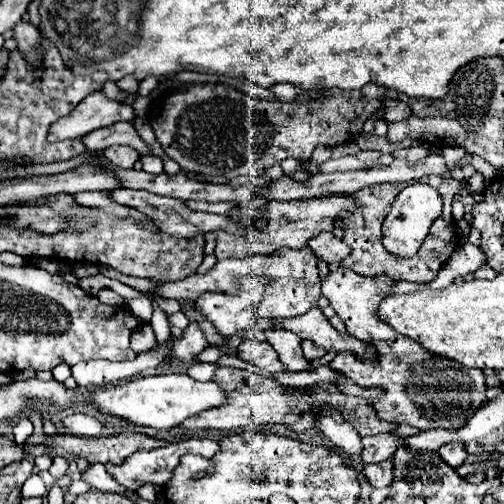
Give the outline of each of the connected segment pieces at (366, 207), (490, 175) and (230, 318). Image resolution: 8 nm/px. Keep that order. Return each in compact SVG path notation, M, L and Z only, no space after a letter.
M444 173L444 175L428 175L428 177L420 179L420 181L436 187L442 193L442 199L444 199L444 211L432 223L428 237L420 245L420 251L414 257L398 257L398 255L392 255L390 251L386 251L386 247L382 245L382 231L380 231L382 221L384 221L386 213L390 211L390 203L394 199L394 195L408 185L408 183L382 183L382 185L364 187L364 189L358 189L356 193L352 193L350 197L356 203L356 209L340 211L340 215L338 215L342 231L344 231L344 243L352 247L352 253L348 255L348 259L342 259L342 263L340 263L342 267L352 269L354 273L364 275L364 277L388 275L392 281L412 281L412 283L426 283L426 281L432 281L438 275L440 267L454 253L454 247L450 245L450 229L456 229L456 227L454 227L454 217L452 217L450 209L452 209L454 195L464 189L464 181L454 179L448 173Z
M466 153L466 155L470 155L470 157L472 157L472 167L474 167L478 173L482 173L488 181L496 177L496 169L494 169L488 161L480 159L480 157L478 157L478 155L474 155L474 153Z
M248 275L248 279L244 279L242 283L240 295L202 295L196 301L196 311L212 321L214 329L228 339L254 323L256 303L260 303L260 291L264 291L260 279L252 279L252 275Z

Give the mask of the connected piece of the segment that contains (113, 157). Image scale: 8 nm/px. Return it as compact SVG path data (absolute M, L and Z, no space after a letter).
M112 145L112 147L104 149L104 157L122 169L132 169L134 163L140 159L138 151L132 147L126 147L126 145Z

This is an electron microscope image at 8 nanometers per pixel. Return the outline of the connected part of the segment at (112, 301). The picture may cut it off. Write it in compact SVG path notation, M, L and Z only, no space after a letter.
M102 289L102 291L98 293L98 299L100 299L102 303L108 303L108 305L124 305L124 297L116 295L116 293L110 291L110 289Z

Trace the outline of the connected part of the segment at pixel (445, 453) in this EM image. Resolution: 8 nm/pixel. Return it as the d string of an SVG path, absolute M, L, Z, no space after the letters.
M448 443L448 445L440 447L438 453L440 453L440 457L442 457L448 465L452 465L454 469L458 469L458 467L466 461L466 457L468 457L464 443Z

